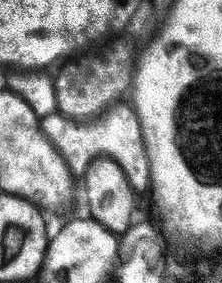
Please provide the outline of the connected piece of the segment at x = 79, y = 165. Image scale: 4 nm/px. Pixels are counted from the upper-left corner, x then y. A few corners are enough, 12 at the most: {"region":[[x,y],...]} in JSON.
{"region":[[132,104],[83,122],[58,111],[42,132],[72,176],[113,159],[134,194],[150,192],[149,157]]}

